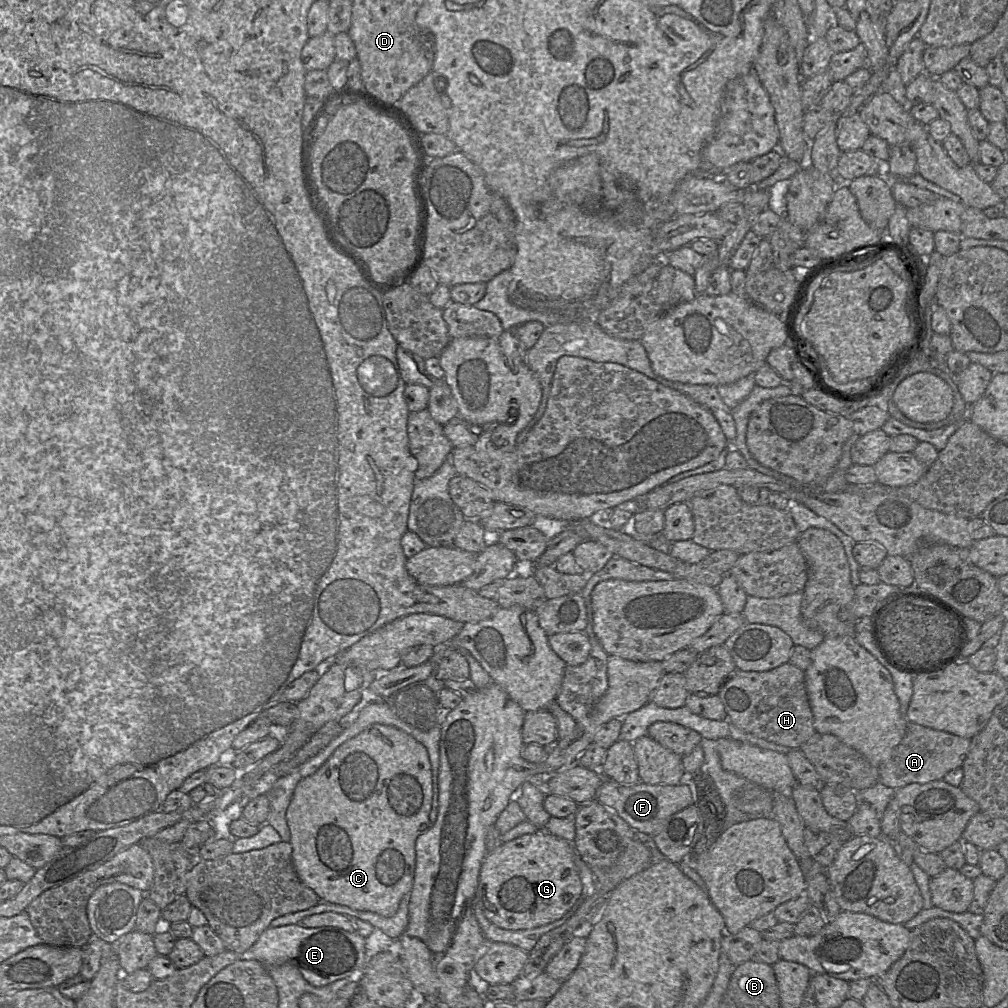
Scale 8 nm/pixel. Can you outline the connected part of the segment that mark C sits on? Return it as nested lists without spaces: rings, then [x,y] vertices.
[[[370,726],[341,744],[314,774],[302,778],[294,790],[286,812],[286,820],[291,833],[289,842],[293,848],[293,865],[297,875],[306,886],[318,894],[320,901],[340,904],[359,911],[370,911],[384,917],[393,916],[399,909],[403,897],[412,891],[416,869],[415,844],[417,838],[430,828],[432,800],[432,770],[425,746],[394,726]]]

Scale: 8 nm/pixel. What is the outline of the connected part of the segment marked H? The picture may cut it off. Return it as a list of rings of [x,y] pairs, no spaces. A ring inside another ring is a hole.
[[[785,663],[769,671],[736,669],[718,693],[730,724],[756,737],[792,749],[799,749],[815,733],[805,672]]]

